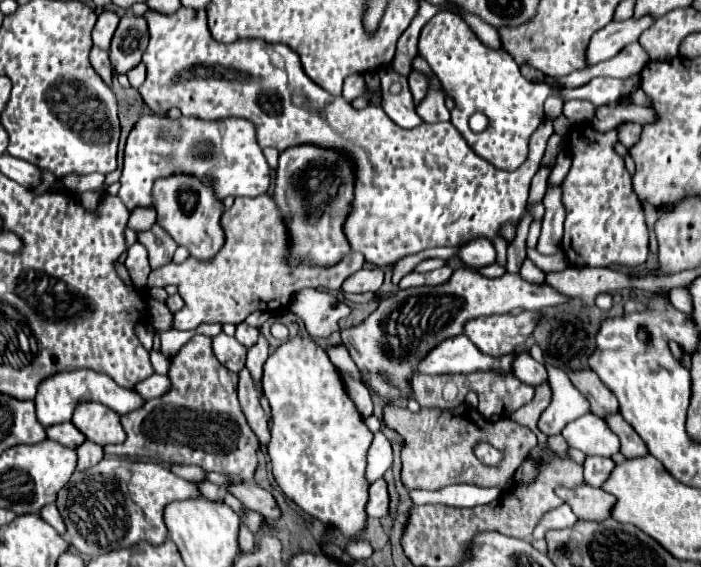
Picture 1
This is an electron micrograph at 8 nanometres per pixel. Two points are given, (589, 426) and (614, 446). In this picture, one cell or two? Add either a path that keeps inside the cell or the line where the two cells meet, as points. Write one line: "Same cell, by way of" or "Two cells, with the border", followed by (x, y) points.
Same cell, by way of (602, 436)

